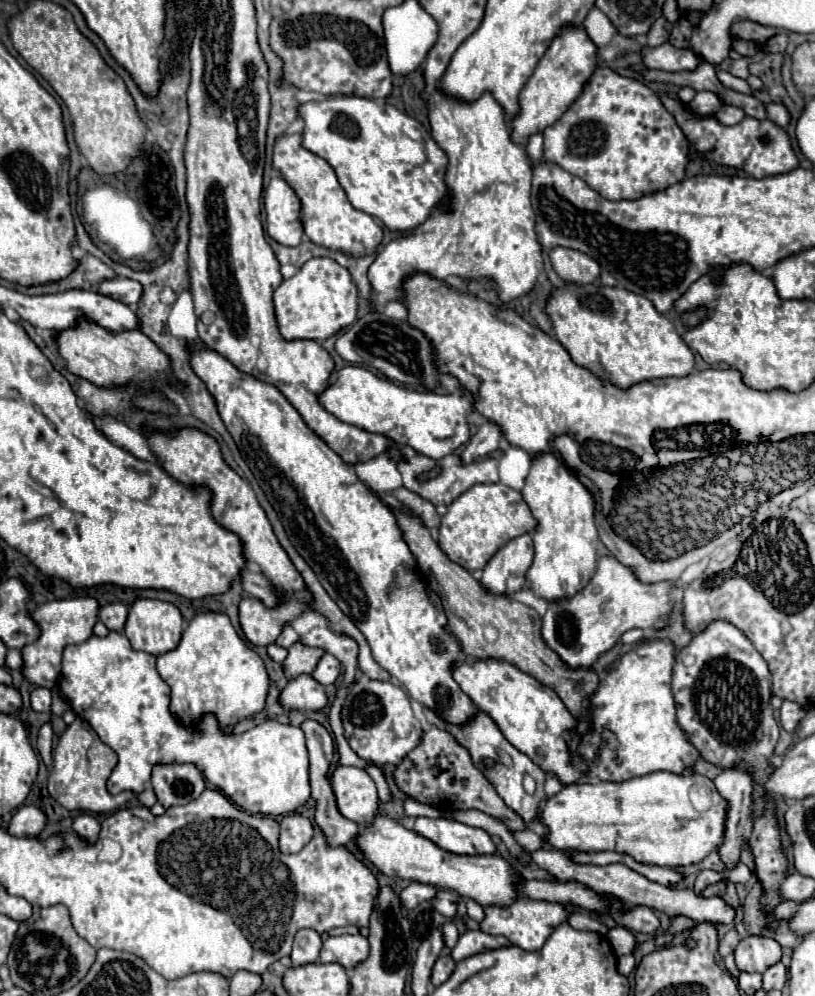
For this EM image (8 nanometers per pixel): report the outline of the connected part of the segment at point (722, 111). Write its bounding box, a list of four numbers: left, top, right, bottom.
[715,105,745,125]

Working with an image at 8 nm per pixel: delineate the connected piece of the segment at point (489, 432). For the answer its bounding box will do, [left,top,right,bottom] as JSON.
[461,423,501,465]

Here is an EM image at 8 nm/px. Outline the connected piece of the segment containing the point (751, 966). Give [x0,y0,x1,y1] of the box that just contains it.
[735,937,781,973]

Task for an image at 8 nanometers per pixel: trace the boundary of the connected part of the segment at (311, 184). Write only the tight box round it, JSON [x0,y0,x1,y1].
[271,133,383,257]

